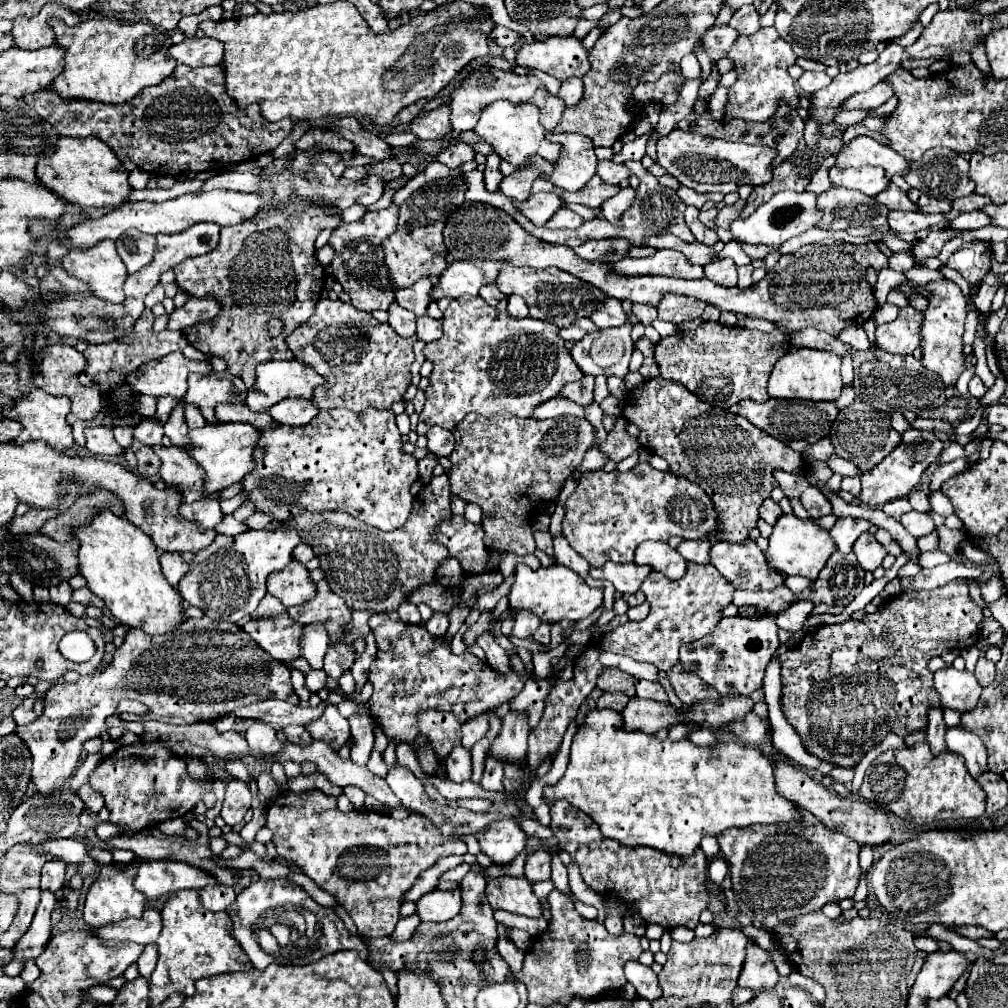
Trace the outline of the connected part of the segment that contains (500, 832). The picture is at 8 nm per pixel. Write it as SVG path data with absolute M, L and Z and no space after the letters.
M504 818L476 834L480 850L496 864L508 864L526 848L526 832L516 818Z

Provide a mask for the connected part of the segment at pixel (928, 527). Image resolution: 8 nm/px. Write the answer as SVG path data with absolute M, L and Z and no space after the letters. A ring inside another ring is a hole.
M908 512L900 518L900 524L906 528L906 532L910 532L914 538L922 538L930 532L934 532L934 520L930 518L930 514L922 514L922 512Z

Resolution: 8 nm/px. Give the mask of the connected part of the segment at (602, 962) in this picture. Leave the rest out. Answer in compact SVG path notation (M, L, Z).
M552 890L548 896L548 902L552 906L552 920L548 924L548 930L544 934L540 934L532 946L532 950L526 952L524 958L524 970L514 974L518 980L522 980L528 986L528 1000L536 1002L536 1004L552 1004L552 1002L560 1002L560 1004L568 1004L568 1000L572 996L580 996L584 1000L596 1000L600 998L604 992L608 990L620 990L626 984L626 976L624 976L624 962L630 960L638 960L640 956L640 938L634 934L620 934L614 936L610 934L602 924L598 924L596 920L586 920L582 918L570 898L560 892L560 890Z

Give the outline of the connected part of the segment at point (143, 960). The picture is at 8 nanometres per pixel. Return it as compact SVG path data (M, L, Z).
M156 942L152 944L146 944L140 958L138 958L138 968L140 968L140 976L148 978L156 966L156 960L158 960L158 952L156 952Z

